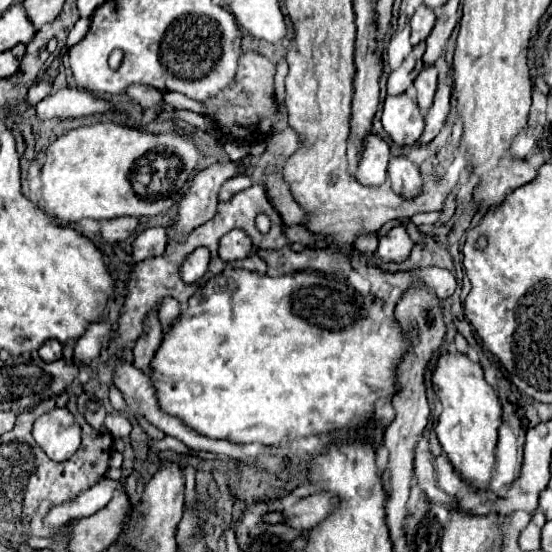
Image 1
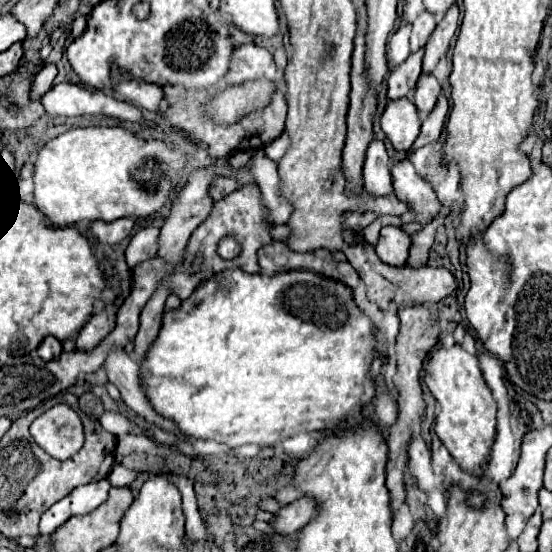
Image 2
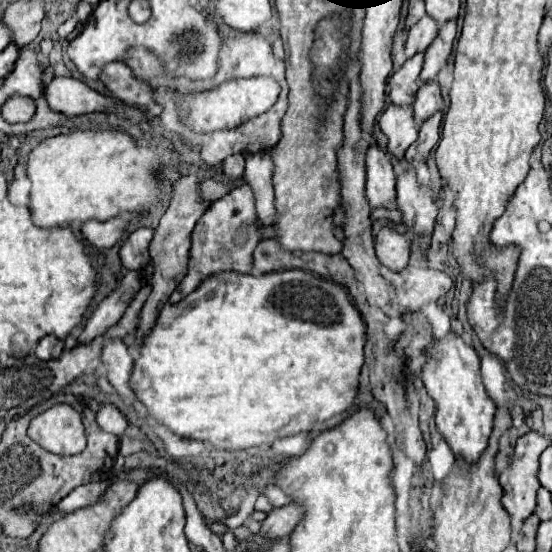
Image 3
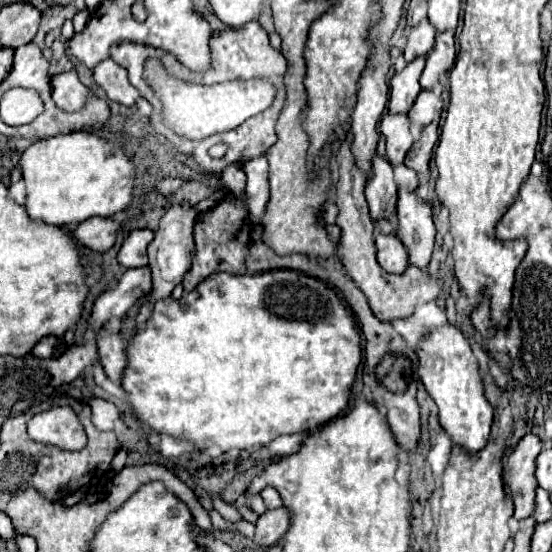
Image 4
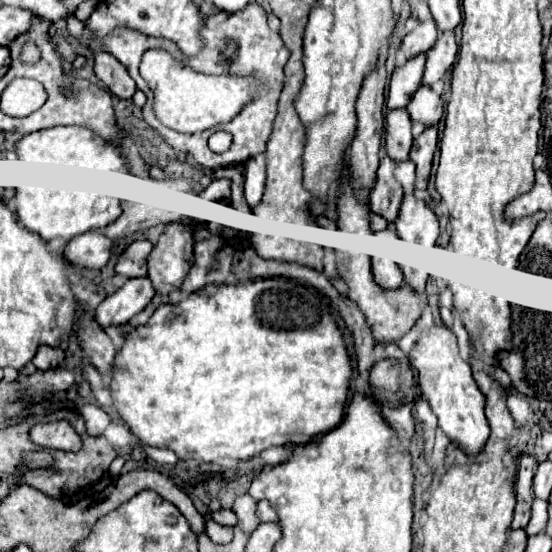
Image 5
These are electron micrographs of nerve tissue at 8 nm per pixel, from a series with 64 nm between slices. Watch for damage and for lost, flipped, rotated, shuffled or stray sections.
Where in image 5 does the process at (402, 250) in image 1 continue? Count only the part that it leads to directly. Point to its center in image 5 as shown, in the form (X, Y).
(386, 272)

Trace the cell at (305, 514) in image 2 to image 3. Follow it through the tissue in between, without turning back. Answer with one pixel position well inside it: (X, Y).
(280, 523)

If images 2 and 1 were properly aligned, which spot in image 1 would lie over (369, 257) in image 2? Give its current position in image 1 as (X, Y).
(369, 257)

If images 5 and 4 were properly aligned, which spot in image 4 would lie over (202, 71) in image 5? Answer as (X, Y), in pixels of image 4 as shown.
(200, 80)

